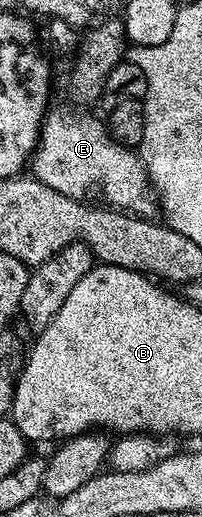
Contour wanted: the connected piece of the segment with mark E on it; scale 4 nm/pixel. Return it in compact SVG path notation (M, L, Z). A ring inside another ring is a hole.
M62 105L51 106L42 121L41 136L34 152L31 155L30 171L33 178L38 179L42 184L64 193L65 196L72 196L74 199L85 198L90 191L100 191L109 206L117 210L123 210L129 214L139 217L150 217L157 212L157 196L150 185L147 177L146 167L141 162L141 156L133 149L118 143L112 137L109 126L73 106L64 107Z

